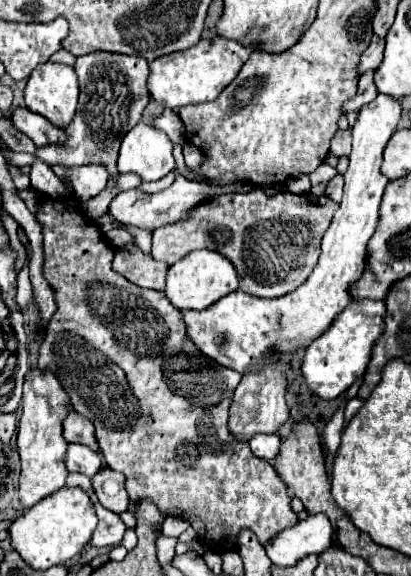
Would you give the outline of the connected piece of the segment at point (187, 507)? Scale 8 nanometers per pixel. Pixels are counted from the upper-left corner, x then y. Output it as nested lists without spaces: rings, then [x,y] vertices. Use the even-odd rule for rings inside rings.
[[[42,197],[40,199],[40,211],[36,215],[36,219],[44,225],[44,277],[50,281],[50,285],[56,291],[56,303],[58,303],[58,311],[54,313],[48,329],[46,329],[46,337],[40,345],[40,357],[38,357],[38,365],[42,369],[50,369],[58,381],[62,383],[64,391],[70,395],[70,401],[74,405],[74,411],[84,415],[86,419],[90,419],[96,427],[96,439],[100,443],[100,451],[104,455],[104,461],[110,469],[114,471],[122,471],[126,477],[126,491],[132,503],[138,503],[140,499],[148,497],[152,499],[158,509],[162,511],[162,515],[176,515],[176,517],[186,517],[186,521],[196,529],[198,539],[208,545],[208,549],[222,553],[226,549],[236,549],[236,537],[240,529],[252,529],[258,535],[258,541],[264,545],[268,543],[274,535],[278,535],[282,529],[296,525],[296,513],[290,509],[290,495],[286,491],[286,485],[282,483],[282,479],[276,475],[274,467],[266,461],[266,459],[258,459],[252,455],[248,443],[238,443],[230,431],[228,431],[228,407],[232,403],[232,395],[234,389],[238,387],[242,375],[220,367],[218,363],[214,363],[212,359],[208,359],[186,335],[186,323],[182,321],[182,313],[178,309],[174,309],[170,305],[170,301],[166,299],[164,291],[152,291],[152,289],[140,289],[138,285],[132,285],[130,281],[126,281],[122,275],[116,275],[112,271],[112,259],[114,259],[114,247],[108,243],[106,235],[96,227],[96,223],[92,219],[88,219],[76,205],[78,201],[74,197],[60,197],[60,199],[50,199],[50,197]]]

